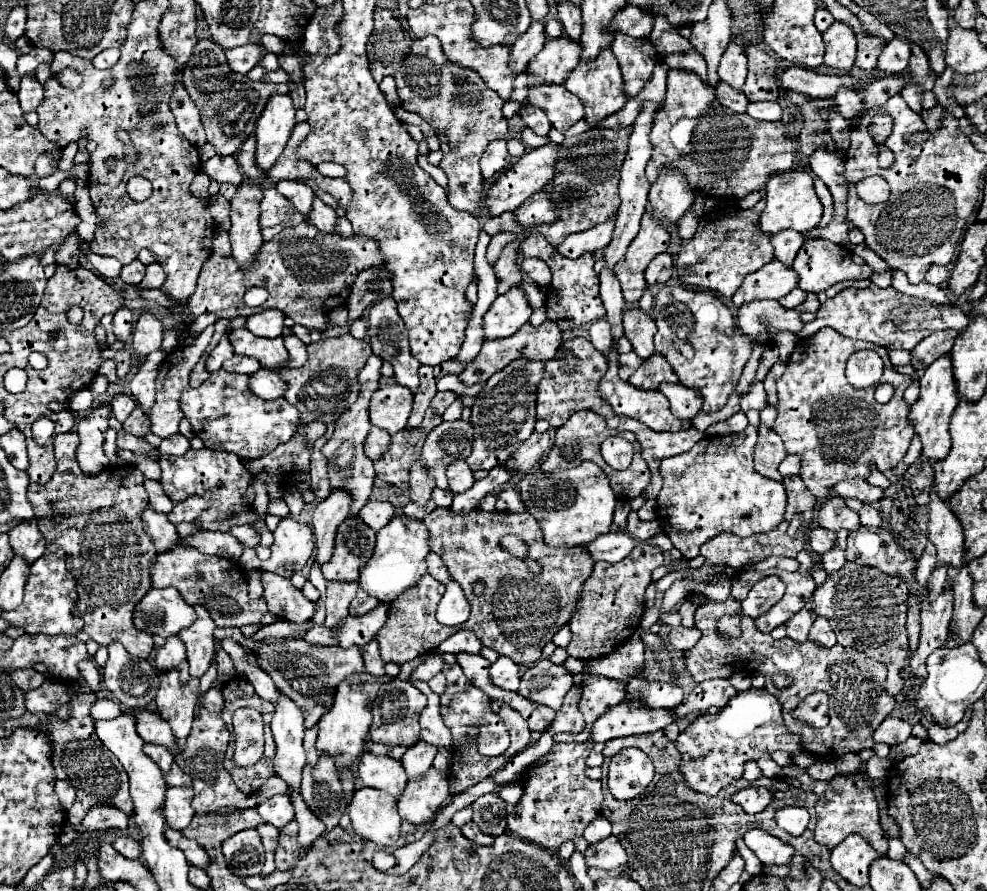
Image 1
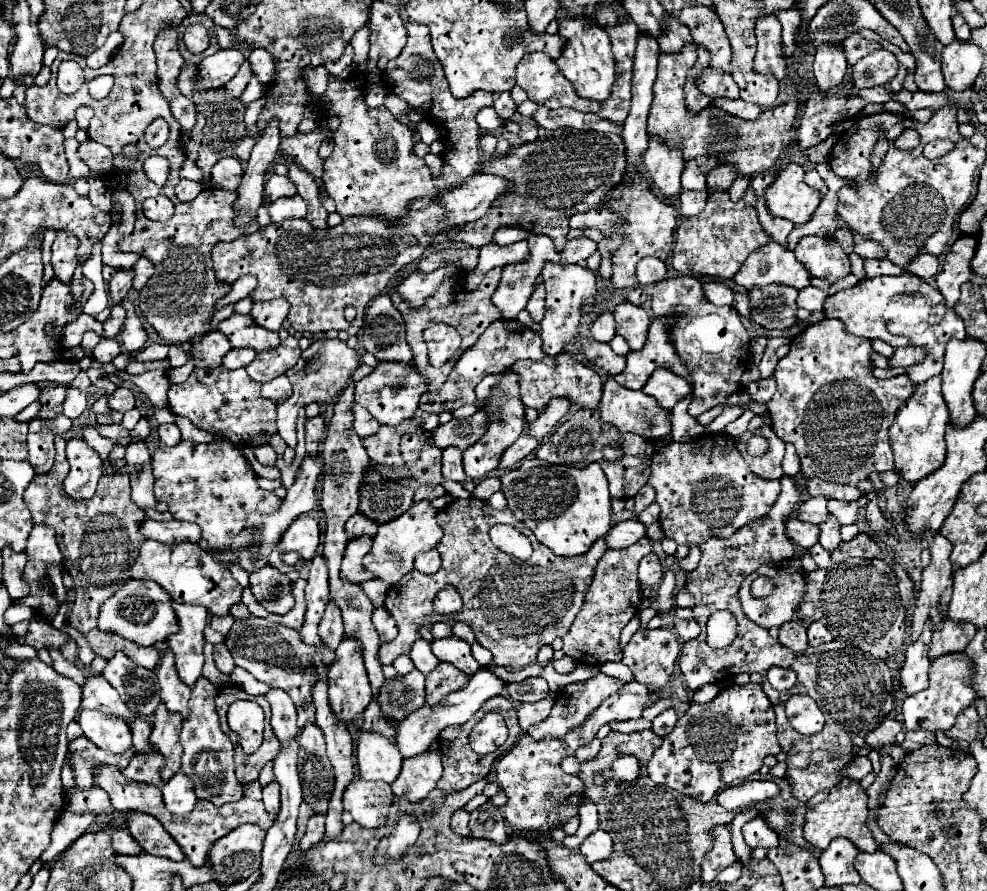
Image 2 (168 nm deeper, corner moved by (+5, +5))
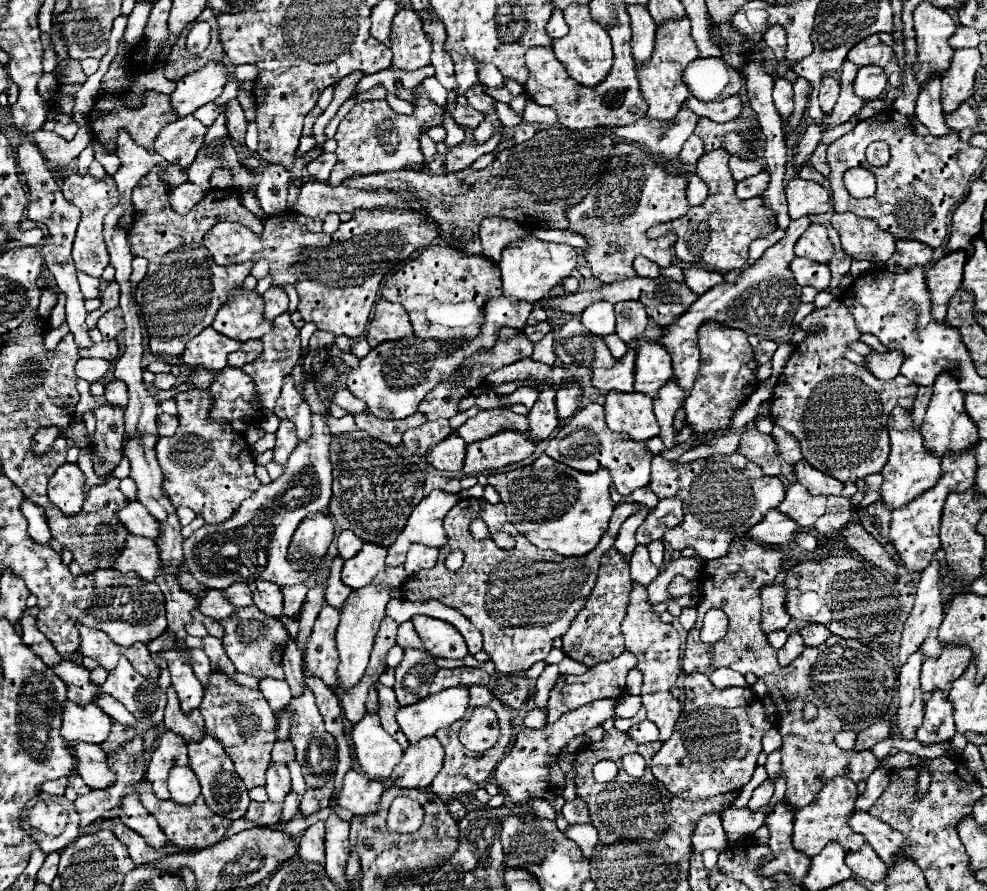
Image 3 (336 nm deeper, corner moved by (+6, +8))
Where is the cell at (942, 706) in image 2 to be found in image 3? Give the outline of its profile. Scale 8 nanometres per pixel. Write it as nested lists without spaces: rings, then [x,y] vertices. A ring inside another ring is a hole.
[[[938,690],[926,702],[924,724],[918,728],[916,738],[922,746],[930,746],[930,744],[952,740],[954,732],[956,730],[954,730],[954,718],[952,718],[952,704]]]

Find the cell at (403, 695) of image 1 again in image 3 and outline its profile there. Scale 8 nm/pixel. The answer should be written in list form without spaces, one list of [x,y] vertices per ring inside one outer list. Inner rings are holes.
[[[414,648],[404,650],[400,666],[394,668],[396,672],[394,692],[398,696],[398,704],[410,706],[426,698],[436,670],[438,666],[434,662],[434,656],[428,654],[428,650],[414,650]]]

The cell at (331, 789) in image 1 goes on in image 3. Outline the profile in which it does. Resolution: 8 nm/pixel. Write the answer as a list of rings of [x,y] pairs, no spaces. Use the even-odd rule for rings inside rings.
[[[302,686],[302,688],[304,688],[304,692],[296,698],[292,698],[288,704],[288,708],[292,712],[290,738],[296,746],[296,760],[298,760],[298,764],[302,764],[302,774],[304,774],[308,786],[320,786],[320,784],[324,784],[322,776],[328,776],[328,772],[336,764],[336,742],[324,728],[314,694],[308,690],[308,686]]]

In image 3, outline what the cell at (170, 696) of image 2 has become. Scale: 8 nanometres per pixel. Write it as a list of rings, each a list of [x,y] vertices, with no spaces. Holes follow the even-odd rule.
[[[172,686],[168,688],[168,704],[164,710],[164,726],[168,730],[172,730],[174,734],[182,736],[184,742],[200,742],[200,738],[204,738],[204,720],[200,710],[192,710],[190,714],[184,714],[180,710],[176,692],[172,690]]]

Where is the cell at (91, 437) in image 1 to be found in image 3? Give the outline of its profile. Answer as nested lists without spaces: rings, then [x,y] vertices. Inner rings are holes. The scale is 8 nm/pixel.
[[[64,464],[48,482],[48,496],[64,516],[80,512],[84,502],[84,474],[78,464]]]

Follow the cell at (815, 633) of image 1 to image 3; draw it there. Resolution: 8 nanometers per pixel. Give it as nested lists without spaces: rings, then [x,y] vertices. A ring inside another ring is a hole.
[[[808,624],[800,630],[800,636],[806,646],[820,646],[830,636],[830,630],[824,624]]]

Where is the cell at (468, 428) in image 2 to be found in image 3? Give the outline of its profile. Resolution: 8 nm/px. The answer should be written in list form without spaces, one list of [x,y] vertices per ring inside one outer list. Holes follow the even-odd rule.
[[[502,408],[478,412],[478,416],[470,418],[464,426],[460,426],[460,430],[456,430],[456,434],[462,436],[470,444],[476,440],[490,438],[504,430],[516,430],[518,434],[532,438],[530,426],[528,426],[528,416],[518,416],[518,414],[514,414],[510,410],[502,410]]]

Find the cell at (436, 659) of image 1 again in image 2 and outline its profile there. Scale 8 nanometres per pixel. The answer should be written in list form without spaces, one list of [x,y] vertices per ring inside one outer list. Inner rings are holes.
[[[403,655],[403,657],[397,657],[395,661],[393,661],[393,667],[397,669],[397,673],[399,675],[405,675],[405,673],[411,673],[413,671],[413,661],[411,661],[411,657],[407,657],[407,655]]]

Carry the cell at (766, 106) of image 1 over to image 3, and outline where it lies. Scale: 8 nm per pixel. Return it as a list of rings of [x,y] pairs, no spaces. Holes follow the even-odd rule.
[[[690,96],[686,100],[686,108],[700,118],[710,118],[714,122],[730,122],[742,112],[742,102],[740,102],[740,96],[730,96],[720,102],[702,102]]]

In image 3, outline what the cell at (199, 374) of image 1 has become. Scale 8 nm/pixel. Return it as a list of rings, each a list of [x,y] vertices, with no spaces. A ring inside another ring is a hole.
[[[156,374],[156,378],[154,378],[154,386],[158,390],[170,390],[176,386],[176,382],[178,380],[174,378],[174,374]]]

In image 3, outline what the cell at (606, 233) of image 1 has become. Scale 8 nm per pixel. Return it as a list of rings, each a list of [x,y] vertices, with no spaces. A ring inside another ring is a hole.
[[[528,234],[524,242],[516,242],[516,246],[508,246],[504,250],[500,260],[502,270],[502,282],[504,282],[504,296],[514,296],[520,300],[536,302],[544,298],[556,284],[560,284],[564,278],[570,276],[570,272],[576,266],[578,252],[572,246],[566,244],[554,244],[538,240],[534,234]]]

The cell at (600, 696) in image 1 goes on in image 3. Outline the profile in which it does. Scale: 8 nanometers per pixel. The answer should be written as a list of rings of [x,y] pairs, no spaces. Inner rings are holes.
[[[626,650],[626,652],[622,652],[622,656],[618,656],[610,662],[602,662],[602,664],[590,668],[582,676],[560,676],[554,684],[554,688],[550,690],[548,724],[556,722],[564,712],[576,710],[576,708],[580,708],[588,702],[594,702],[594,700],[600,700],[600,698],[618,698],[618,696],[622,696],[624,688],[626,688],[626,676],[632,668],[636,668],[636,656]]]

